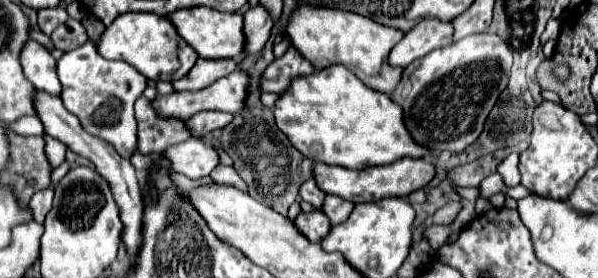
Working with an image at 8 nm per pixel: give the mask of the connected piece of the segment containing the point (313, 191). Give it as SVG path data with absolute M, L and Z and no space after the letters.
M308 178L308 180L300 186L300 198L306 200L306 202L310 202L310 204L316 206L316 208L322 208L324 196L326 196L326 194L316 186L314 178Z

